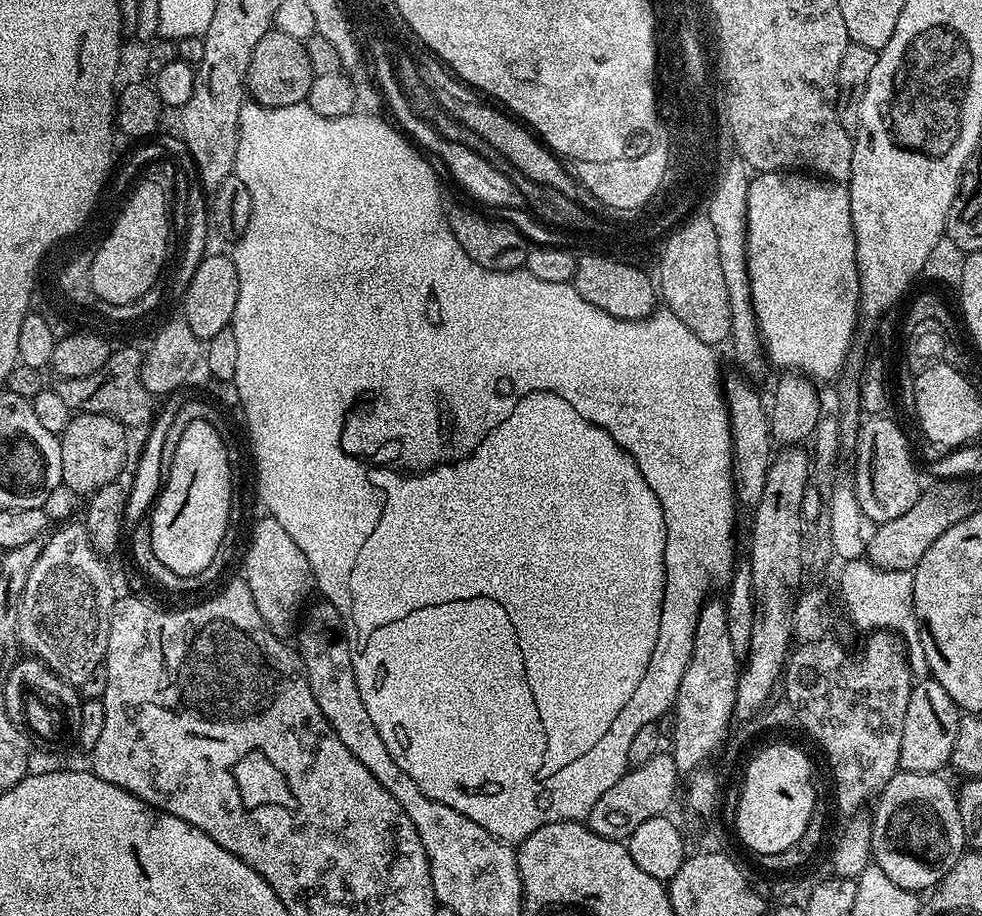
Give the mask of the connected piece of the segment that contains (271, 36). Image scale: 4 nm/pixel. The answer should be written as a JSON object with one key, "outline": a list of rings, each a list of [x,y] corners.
{"outline":[[[271,28],[253,48],[245,81],[247,91],[249,95],[251,92],[251,99],[255,103],[261,107],[277,108],[303,103],[315,77],[305,45],[288,34]]]}

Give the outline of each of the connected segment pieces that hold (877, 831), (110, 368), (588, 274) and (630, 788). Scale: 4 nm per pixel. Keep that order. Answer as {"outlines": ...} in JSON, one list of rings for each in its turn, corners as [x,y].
{"outlines":[[[[897,771],[881,790],[875,801],[876,813],[870,816],[872,860],[880,867],[882,874],[886,874],[890,882],[894,882],[894,886],[902,886],[902,890],[907,892],[924,894],[935,889],[966,851],[962,814],[958,814],[957,793],[942,777],[943,775],[934,772]]],[[[134,347],[120,348],[109,355],[102,370],[94,370],[94,374],[86,374],[82,378],[63,378],[60,385],[55,385],[55,392],[66,406],[70,406],[73,413],[89,412],[113,416],[119,424],[129,430],[135,430],[149,423],[154,416],[154,396],[146,390],[140,377],[140,367],[143,366],[145,353]]],[[[581,255],[576,261],[574,286],[590,306],[598,306],[598,310],[619,320],[646,318],[658,304],[658,289],[653,277],[643,267],[627,264],[615,255]]],[[[660,751],[650,758],[650,762],[646,762],[646,766],[629,768],[622,778],[618,778],[618,782],[614,782],[614,786],[610,786],[610,790],[606,790],[606,794],[602,794],[602,798],[598,798],[598,802],[594,802],[586,821],[588,828],[602,838],[627,841],[628,836],[642,826],[642,822],[669,811],[667,808],[676,796],[679,780],[682,780],[682,773],[676,769],[671,751]]]]}

